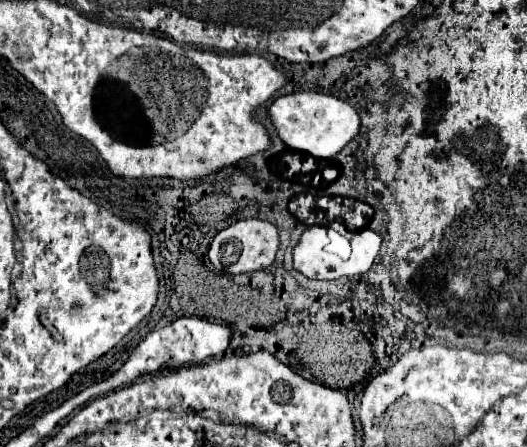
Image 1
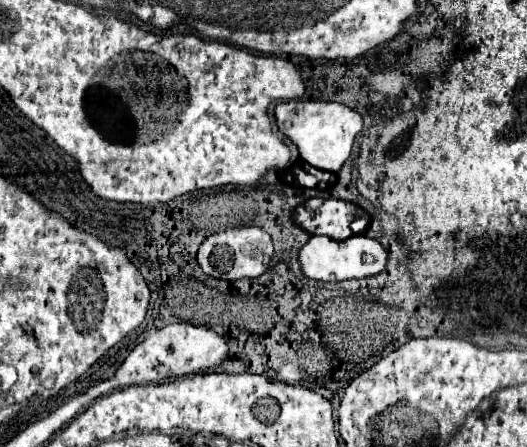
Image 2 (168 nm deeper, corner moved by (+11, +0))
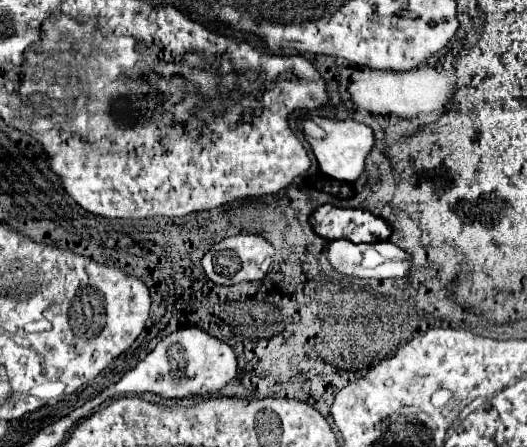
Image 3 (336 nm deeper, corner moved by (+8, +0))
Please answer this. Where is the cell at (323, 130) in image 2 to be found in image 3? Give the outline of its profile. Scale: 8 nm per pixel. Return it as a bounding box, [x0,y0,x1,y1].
[307,117,373,181]

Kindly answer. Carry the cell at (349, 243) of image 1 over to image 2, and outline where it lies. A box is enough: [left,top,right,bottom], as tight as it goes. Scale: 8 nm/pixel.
[300,235,388,281]

